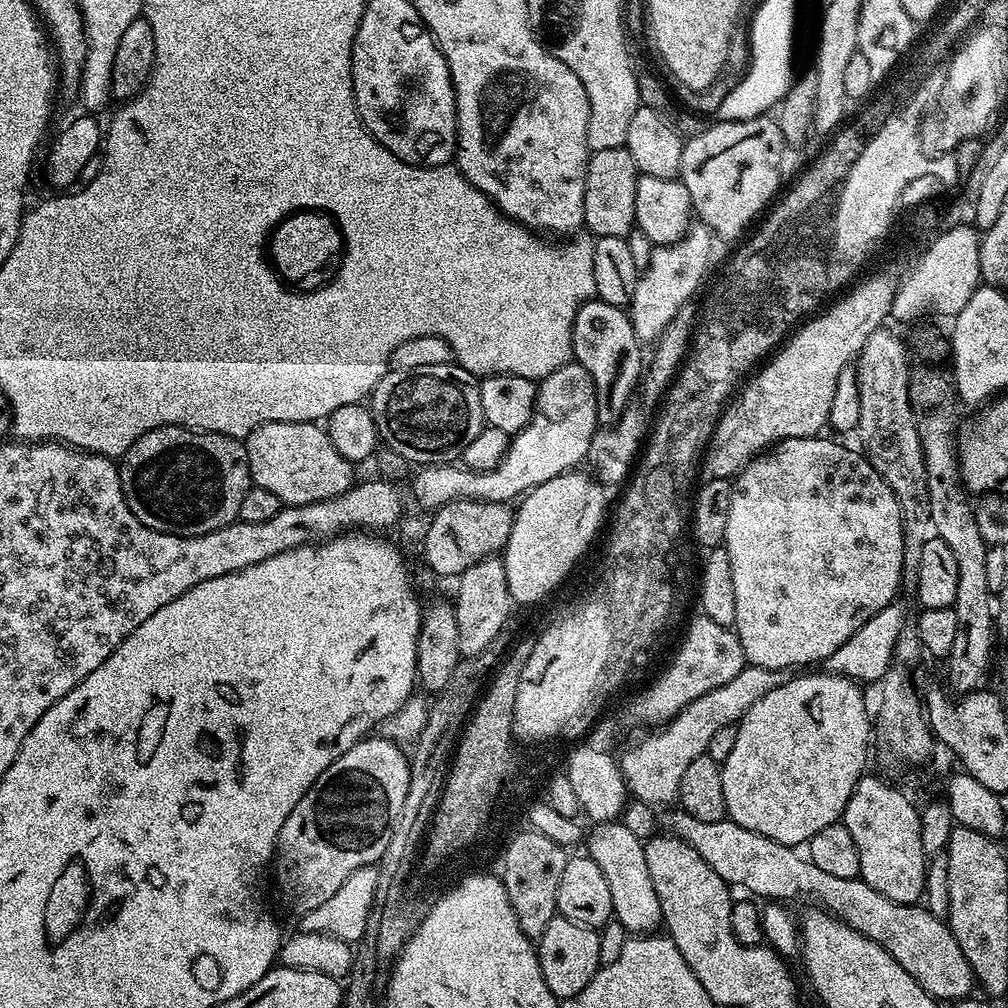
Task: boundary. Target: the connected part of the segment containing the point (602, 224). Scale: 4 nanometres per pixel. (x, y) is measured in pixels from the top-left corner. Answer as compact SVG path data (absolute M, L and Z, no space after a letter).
M627 148L598 150L588 157L586 174L586 194L584 195L584 228L593 237L627 237L636 228L634 196L638 173L634 158L630 158Z

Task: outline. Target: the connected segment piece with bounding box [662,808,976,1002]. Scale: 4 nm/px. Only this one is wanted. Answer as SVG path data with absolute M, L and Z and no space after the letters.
M681 808L671 809L662 820L669 835L686 841L697 850L708 866L729 886L740 886L751 895L776 902L800 898L810 900L837 919L843 920L856 932L878 941L884 949L924 990L937 1000L955 1002L967 999L975 989L975 976L966 962L947 923L930 914L927 908L915 904L900 904L878 894L861 880L837 878L820 871L811 860L799 856L793 847L782 845L754 831L738 826L730 819L701 822Z

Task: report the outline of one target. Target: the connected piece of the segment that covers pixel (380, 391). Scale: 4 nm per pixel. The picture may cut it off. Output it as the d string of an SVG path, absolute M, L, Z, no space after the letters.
M459 364L389 371L370 397L380 440L396 456L415 466L451 465L486 427L477 377Z

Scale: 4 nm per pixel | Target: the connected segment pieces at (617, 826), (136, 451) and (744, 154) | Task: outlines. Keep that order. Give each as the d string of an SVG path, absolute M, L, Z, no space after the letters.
M600 822L593 828L596 829L589 831L586 836L586 854L598 864L598 870L606 874L614 920L621 923L628 934L655 933L661 927L662 917L650 870L646 870L642 840L632 834L623 822Z
M162 426L142 434L142 438L138 438L138 442L134 442L134 446L130 446L130 450L126 450L126 454L119 457L118 467L122 482L122 494L126 498L126 506L130 506L130 510L134 514L134 518L138 518L138 522L142 522L142 526L150 526L150 530L158 530L175 536L201 536L202 534L210 534L227 524L237 523L242 498L246 498L250 487L248 459L244 456L244 445L241 441L234 440L231 436L214 434L213 432L194 432L191 428L179 428L178 426Z
M768 114L748 121L714 124L713 128L685 143L679 179L683 180L686 190L690 190L692 210L699 223L713 237L736 240L752 228L752 219L777 199L781 191L780 167L784 164L786 141L779 119Z

